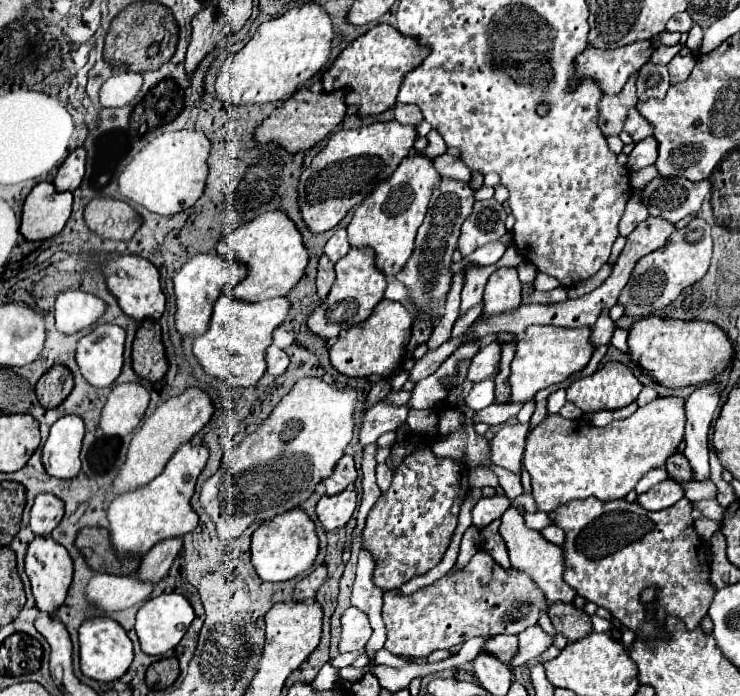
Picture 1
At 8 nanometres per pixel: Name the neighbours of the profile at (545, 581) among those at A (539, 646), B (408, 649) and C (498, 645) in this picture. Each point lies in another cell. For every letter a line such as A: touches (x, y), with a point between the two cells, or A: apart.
A: apart
B: touches (533, 582)
C: apart

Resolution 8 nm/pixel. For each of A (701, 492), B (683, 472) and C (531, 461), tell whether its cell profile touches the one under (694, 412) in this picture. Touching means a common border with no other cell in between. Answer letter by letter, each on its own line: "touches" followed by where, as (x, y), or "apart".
A: touches (701, 479)
B: touches (690, 464)
C: touches (685, 420)

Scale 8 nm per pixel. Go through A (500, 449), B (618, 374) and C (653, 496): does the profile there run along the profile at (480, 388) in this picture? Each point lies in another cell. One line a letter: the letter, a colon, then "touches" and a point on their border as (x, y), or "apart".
A: apart
B: apart
C: apart

